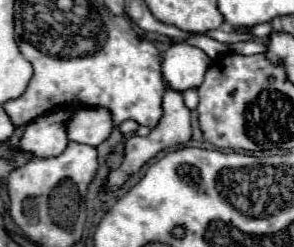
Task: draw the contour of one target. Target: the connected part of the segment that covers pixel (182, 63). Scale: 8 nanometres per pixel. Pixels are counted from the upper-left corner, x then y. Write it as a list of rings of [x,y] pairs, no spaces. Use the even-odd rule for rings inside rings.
[[[172,43],[162,61],[164,81],[176,89],[198,89],[204,81],[204,73],[208,71],[212,59],[198,47],[188,43]]]

